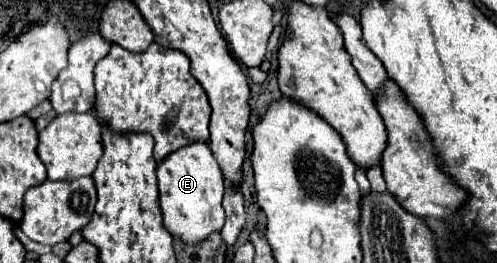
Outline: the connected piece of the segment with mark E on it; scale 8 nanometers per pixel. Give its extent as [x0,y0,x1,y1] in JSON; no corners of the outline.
[156,143,224,245]

